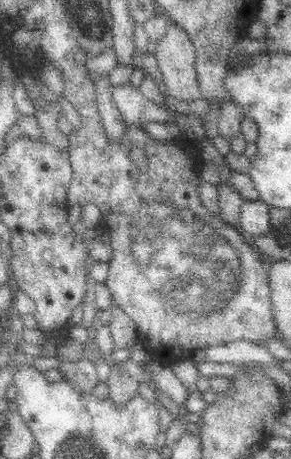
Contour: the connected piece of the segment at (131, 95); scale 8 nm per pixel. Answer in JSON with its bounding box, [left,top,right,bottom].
[113,86,169,126]

